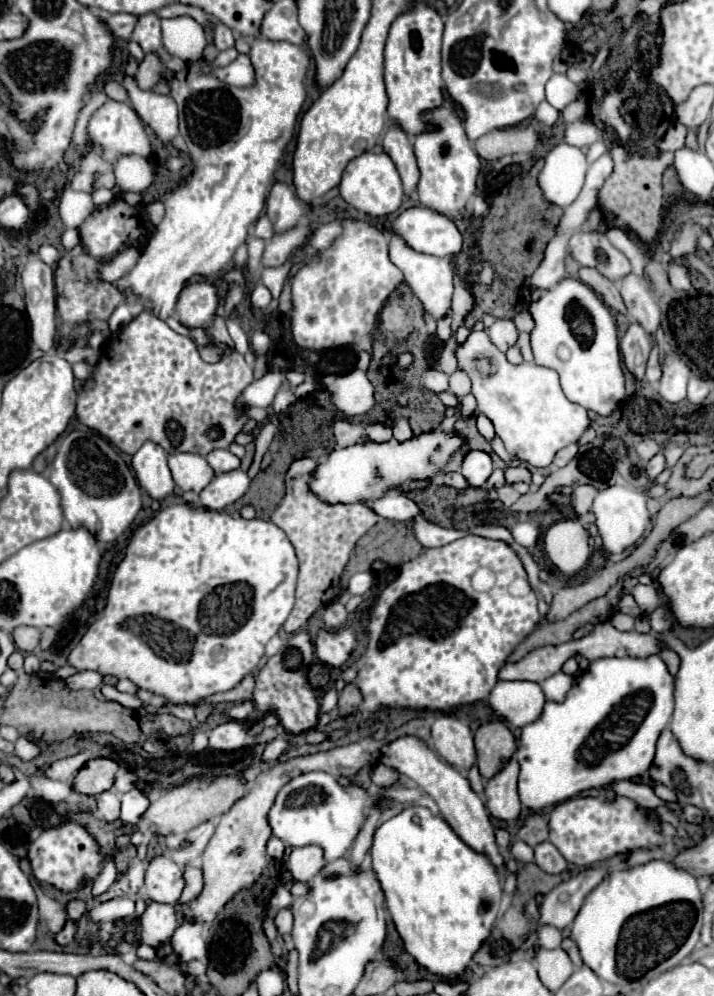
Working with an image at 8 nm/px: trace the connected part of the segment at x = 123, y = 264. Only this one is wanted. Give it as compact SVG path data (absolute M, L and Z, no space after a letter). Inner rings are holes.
M131 246L131 248L121 250L111 262L107 262L99 268L99 278L103 282L111 282L111 284L117 282L121 276L125 276L135 266L139 256L141 256L141 246Z

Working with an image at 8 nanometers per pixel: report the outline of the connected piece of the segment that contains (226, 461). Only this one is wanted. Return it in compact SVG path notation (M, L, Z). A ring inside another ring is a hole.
M215 450L215 452L211 452L207 456L207 462L215 470L215 474L219 474L219 472L231 472L231 470L241 466L241 460L235 454L231 454L229 450Z

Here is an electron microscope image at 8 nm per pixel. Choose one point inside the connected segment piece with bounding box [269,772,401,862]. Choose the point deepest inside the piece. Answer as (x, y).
(314, 809)

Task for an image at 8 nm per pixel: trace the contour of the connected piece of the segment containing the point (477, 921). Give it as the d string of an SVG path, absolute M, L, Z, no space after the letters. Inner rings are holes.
M405 808L401 814L387 820L377 832L371 846L373 870L385 892L387 910L397 926L397 932L405 944L405 950L415 958L415 962L435 976L455 980L467 970L475 952L481 948L483 940L491 934L497 920L501 902L501 880L493 864L485 854L471 850L447 822L433 816L427 808ZM413 818L419 818L413 822Z

